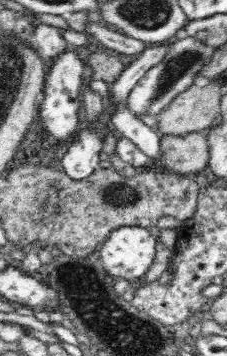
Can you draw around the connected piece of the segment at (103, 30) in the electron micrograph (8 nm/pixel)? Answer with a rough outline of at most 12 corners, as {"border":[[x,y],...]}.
{"border":[[101,22],[85,23],[102,49],[137,57],[148,45]]}

